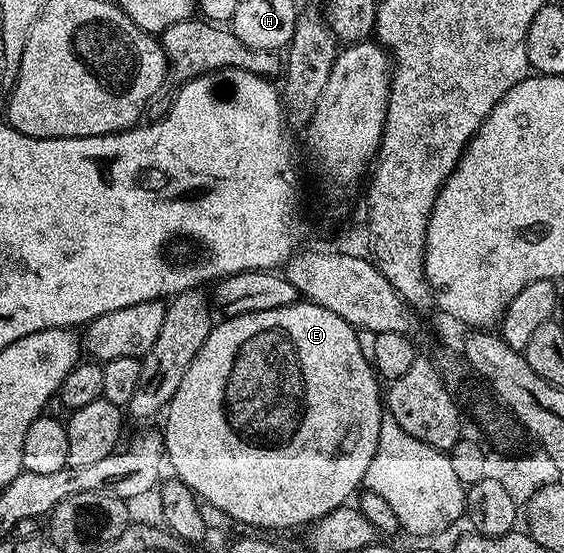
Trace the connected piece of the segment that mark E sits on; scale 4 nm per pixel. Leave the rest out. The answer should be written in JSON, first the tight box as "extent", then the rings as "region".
{"extent":[162,301,386,527],"region":[[[297,301],[282,309],[266,309],[262,313],[221,318],[206,337],[202,349],[198,349],[194,361],[190,361],[190,369],[186,369],[182,385],[178,385],[178,393],[174,393],[166,408],[168,420],[162,428],[162,436],[167,462],[172,462],[172,467],[176,470],[173,471],[175,478],[191,488],[205,504],[208,502],[222,514],[229,515],[248,527],[300,527],[303,523],[311,525],[326,513],[345,506],[351,500],[348,498],[361,490],[366,469],[370,469],[370,461],[374,461],[374,449],[378,449],[378,429],[386,413],[382,406],[381,380],[366,354],[365,344],[364,347],[360,344],[359,337],[361,338],[357,328],[342,321],[338,313],[330,313],[330,309],[307,301]]]}

